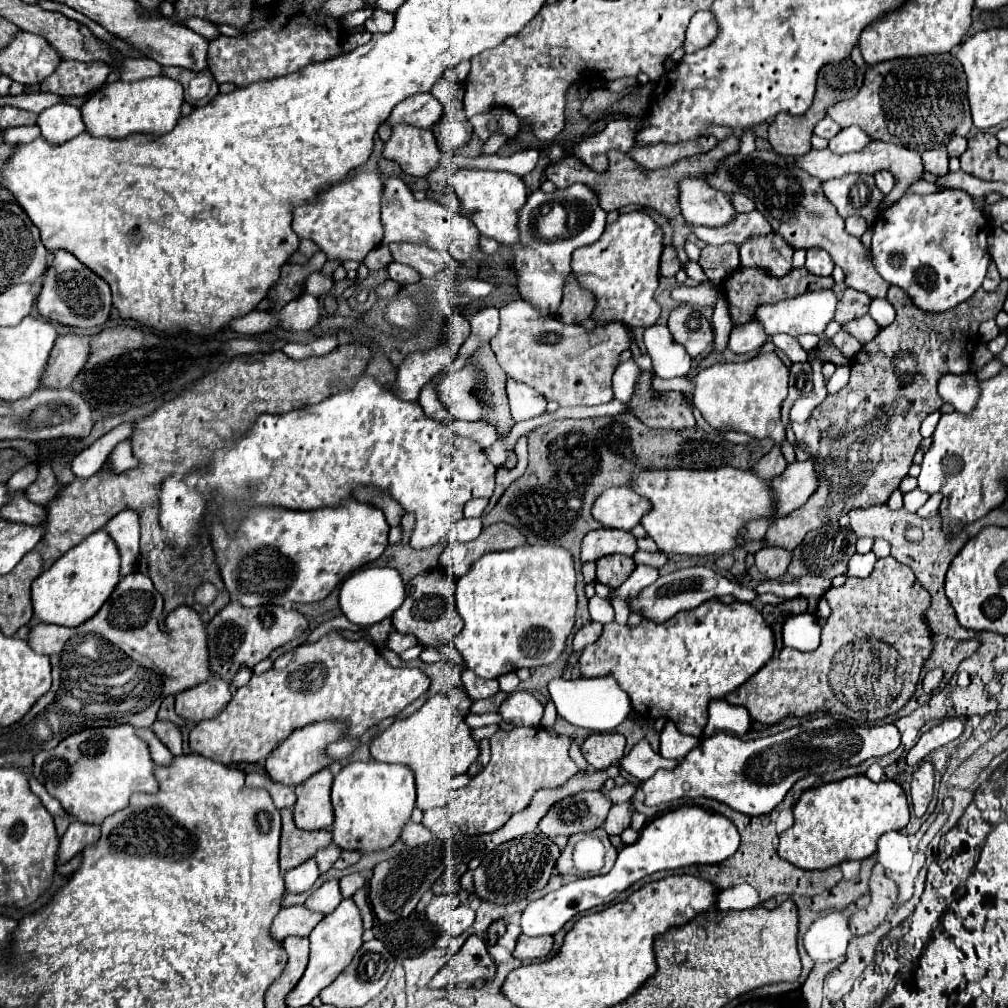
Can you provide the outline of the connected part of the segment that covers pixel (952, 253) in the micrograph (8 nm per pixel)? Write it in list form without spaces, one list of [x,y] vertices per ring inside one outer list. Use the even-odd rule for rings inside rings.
[[[943,189],[931,195],[903,195],[897,203],[887,207],[873,223],[871,257],[875,271],[889,283],[899,285],[921,311],[947,311],[969,299],[983,283],[991,253],[987,247],[987,215],[975,207],[971,195],[963,189]],[[943,229],[951,229],[951,235],[943,235]]]

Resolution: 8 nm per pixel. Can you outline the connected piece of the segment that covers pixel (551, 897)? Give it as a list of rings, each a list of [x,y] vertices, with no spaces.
[[[679,807],[665,815],[649,821],[641,831],[639,839],[631,845],[625,845],[619,851],[615,867],[607,875],[585,877],[563,885],[561,889],[543,895],[537,901],[531,901],[521,915],[521,931],[525,935],[553,935],[577,913],[589,911],[599,905],[611,903],[619,893],[629,889],[635,881],[663,869],[679,869],[687,865],[713,865],[729,859],[739,849],[739,831],[719,813],[709,813],[701,807]]]

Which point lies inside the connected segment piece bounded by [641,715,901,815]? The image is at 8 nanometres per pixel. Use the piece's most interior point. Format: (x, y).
(752, 777)

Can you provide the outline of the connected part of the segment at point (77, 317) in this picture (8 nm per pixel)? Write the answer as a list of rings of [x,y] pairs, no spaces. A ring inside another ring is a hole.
[[[55,251],[53,265],[47,267],[43,275],[43,287],[37,297],[37,309],[43,317],[77,327],[77,329],[93,329],[101,327],[111,313],[111,291],[107,283],[95,275],[89,267],[85,267],[75,255],[69,251]]]

